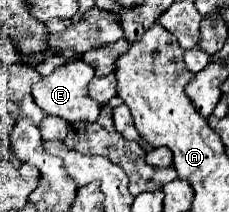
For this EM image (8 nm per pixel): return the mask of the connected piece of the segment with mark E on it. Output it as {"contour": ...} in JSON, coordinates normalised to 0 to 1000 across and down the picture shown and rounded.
{"contour":[[[362,283],[258,311],[231,330],[231,349],[179,368],[153,406],[144,406],[144,462],[153,491],[205,538],[205,547],[249,547],[275,557],[284,575],[319,585],[319,575],[415,575],[432,557],[441,528],[441,491],[415,481],[389,434],[380,434],[380,396],[406,368],[406,321],[389,302],[371,302]]]}

